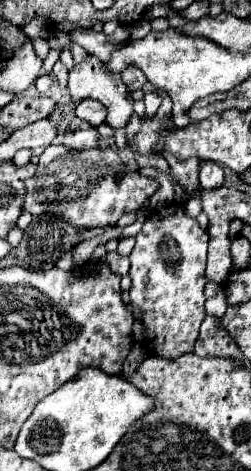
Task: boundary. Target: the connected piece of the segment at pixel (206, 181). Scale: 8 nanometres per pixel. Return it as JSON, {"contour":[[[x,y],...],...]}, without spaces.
{"contour":[[[205,162],[205,166],[201,168],[201,174],[199,174],[199,182],[205,190],[221,188],[223,186],[223,168],[215,162]]]}

